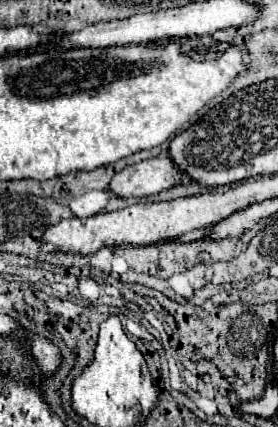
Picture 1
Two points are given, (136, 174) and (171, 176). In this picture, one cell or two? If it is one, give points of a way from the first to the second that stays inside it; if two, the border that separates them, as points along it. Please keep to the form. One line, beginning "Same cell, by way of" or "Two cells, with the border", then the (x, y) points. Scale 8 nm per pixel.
Same cell, by way of (152, 179)

